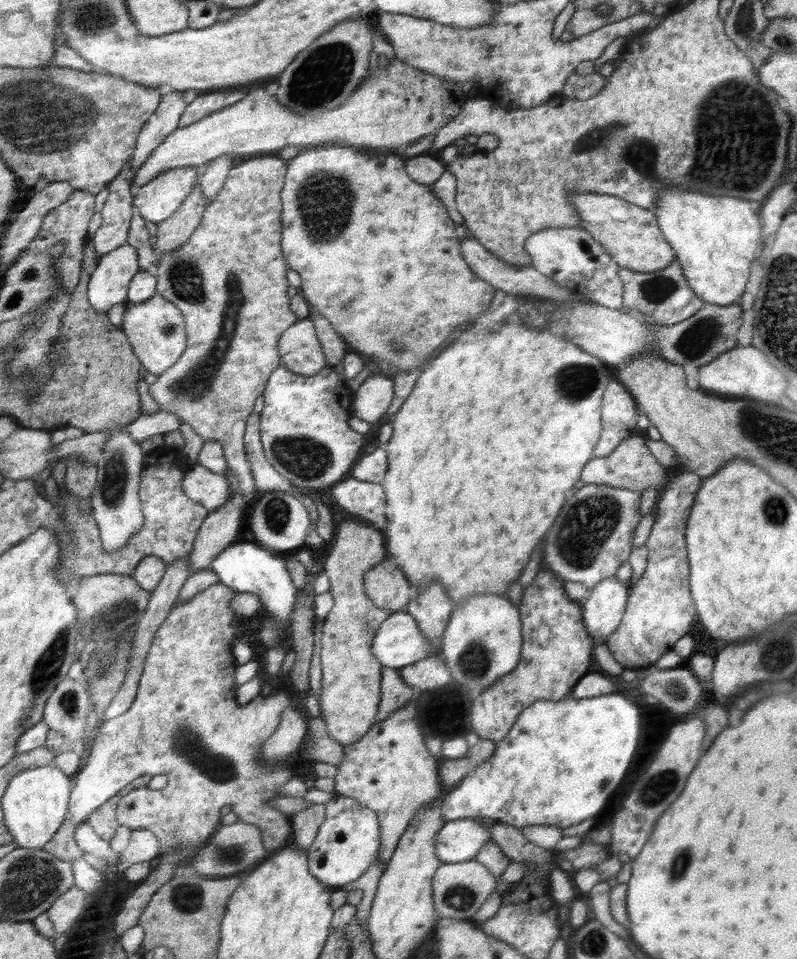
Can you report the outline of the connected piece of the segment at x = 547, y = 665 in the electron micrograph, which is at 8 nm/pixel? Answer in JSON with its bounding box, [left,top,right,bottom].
[471,568,594,743]

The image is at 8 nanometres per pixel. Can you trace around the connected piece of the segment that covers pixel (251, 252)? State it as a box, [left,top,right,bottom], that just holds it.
[149,154,299,512]

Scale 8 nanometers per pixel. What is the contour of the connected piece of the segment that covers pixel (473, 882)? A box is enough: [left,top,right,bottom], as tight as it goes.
[432,859,496,922]

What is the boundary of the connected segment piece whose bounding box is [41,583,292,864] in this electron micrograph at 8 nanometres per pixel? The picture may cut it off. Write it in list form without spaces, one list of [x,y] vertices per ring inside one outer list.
[[[218,583],[171,608],[168,617],[156,631],[139,678],[136,698],[130,708],[116,718],[97,723],[97,735],[76,774],[78,780],[72,788],[66,820],[58,834],[41,848],[44,852],[70,864],[74,859],[82,859],[83,849],[75,839],[78,826],[142,775],[166,775],[166,788],[159,791],[147,787],[131,789],[119,804],[120,824],[132,830],[150,830],[158,838],[162,853],[171,850],[171,847],[179,847],[179,852],[186,856],[184,862],[194,857],[209,841],[210,834],[220,827],[222,806],[230,806],[240,822],[257,826],[266,850],[278,851],[288,842],[290,822],[286,814],[280,814],[278,808],[271,806],[269,800],[283,796],[277,790],[290,780],[290,765],[264,764],[260,756],[263,744],[276,732],[284,714],[291,710],[292,698],[284,691],[276,695],[269,695],[265,691],[261,698],[254,698],[245,706],[236,704],[234,674],[238,664],[232,654],[233,644],[230,640],[238,630],[231,610],[235,593],[229,586]]]

